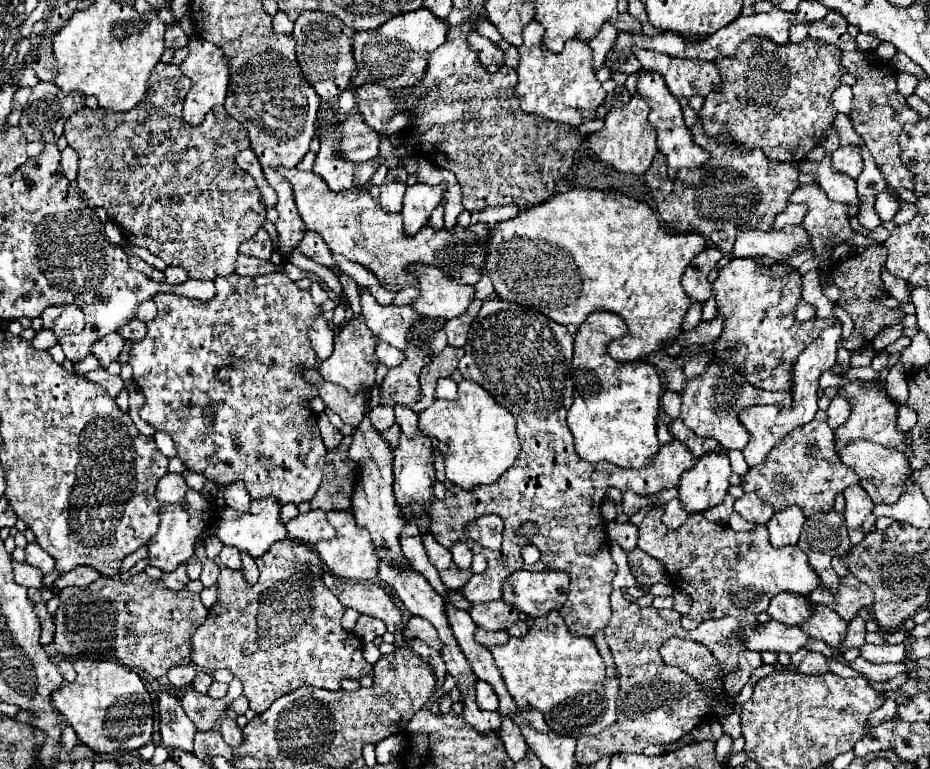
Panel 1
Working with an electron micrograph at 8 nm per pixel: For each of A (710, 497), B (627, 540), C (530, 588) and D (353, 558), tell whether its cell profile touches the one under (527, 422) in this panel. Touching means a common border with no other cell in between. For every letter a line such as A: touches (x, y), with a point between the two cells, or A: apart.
A: touches (683, 473)
B: touches (606, 533)
C: touches (540, 571)
D: apart

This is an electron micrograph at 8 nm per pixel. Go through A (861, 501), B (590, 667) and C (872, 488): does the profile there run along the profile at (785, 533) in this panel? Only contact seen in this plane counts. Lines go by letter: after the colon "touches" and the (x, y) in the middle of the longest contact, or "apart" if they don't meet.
A: apart
B: apart
C: apart

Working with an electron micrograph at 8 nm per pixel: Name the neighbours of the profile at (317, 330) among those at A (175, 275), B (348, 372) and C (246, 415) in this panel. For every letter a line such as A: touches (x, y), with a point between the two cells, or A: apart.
A: apart
B: touches (332, 349)
C: touches (310, 341)

